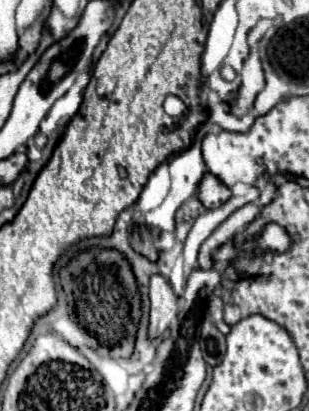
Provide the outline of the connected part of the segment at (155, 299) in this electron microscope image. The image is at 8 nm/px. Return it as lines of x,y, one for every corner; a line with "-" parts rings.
151,276
149,300
151,300
151,310
149,310
147,336
159,338
169,328
171,318
177,316
179,310
177,296
173,294
169,282
163,276

